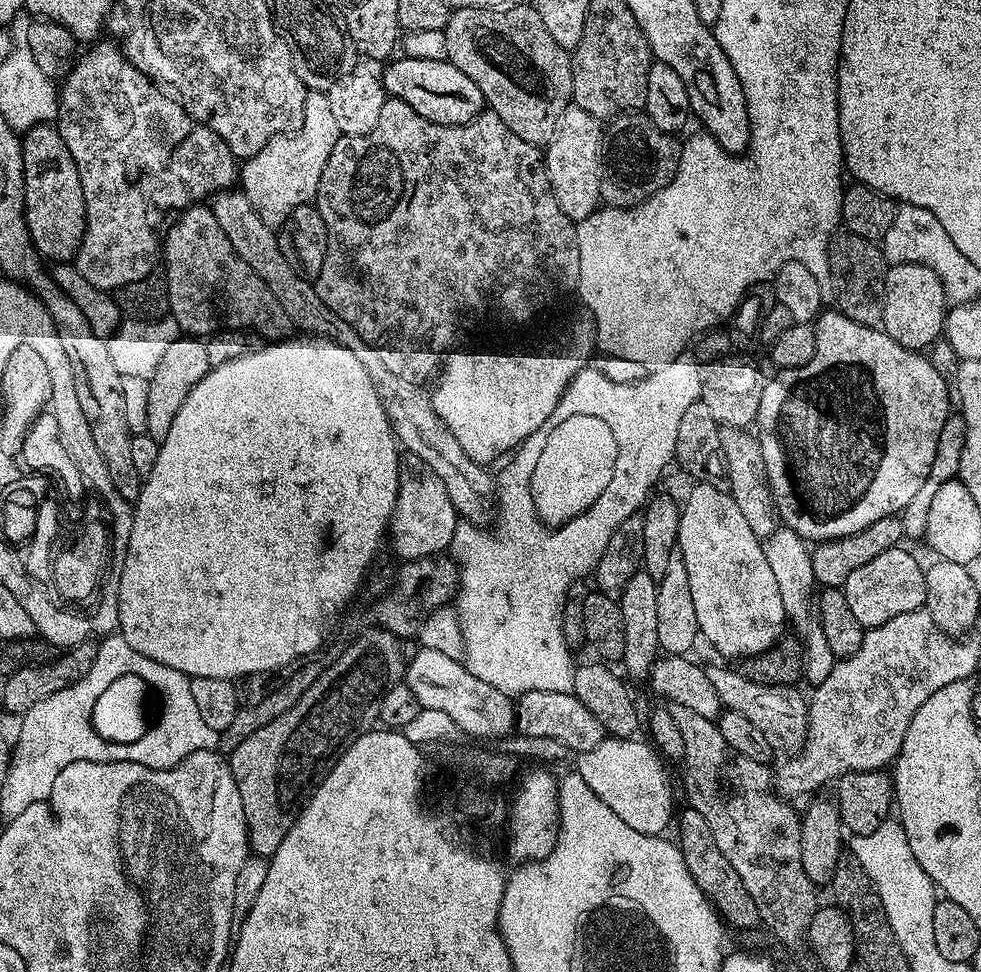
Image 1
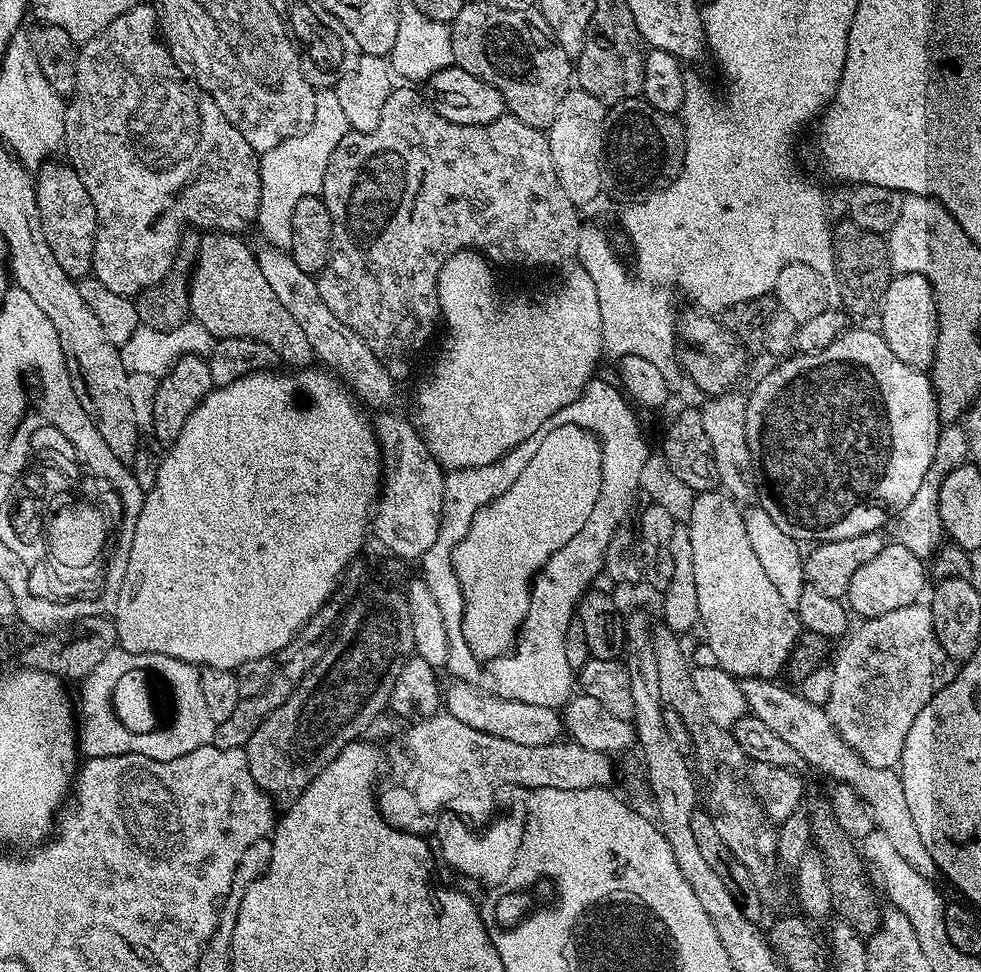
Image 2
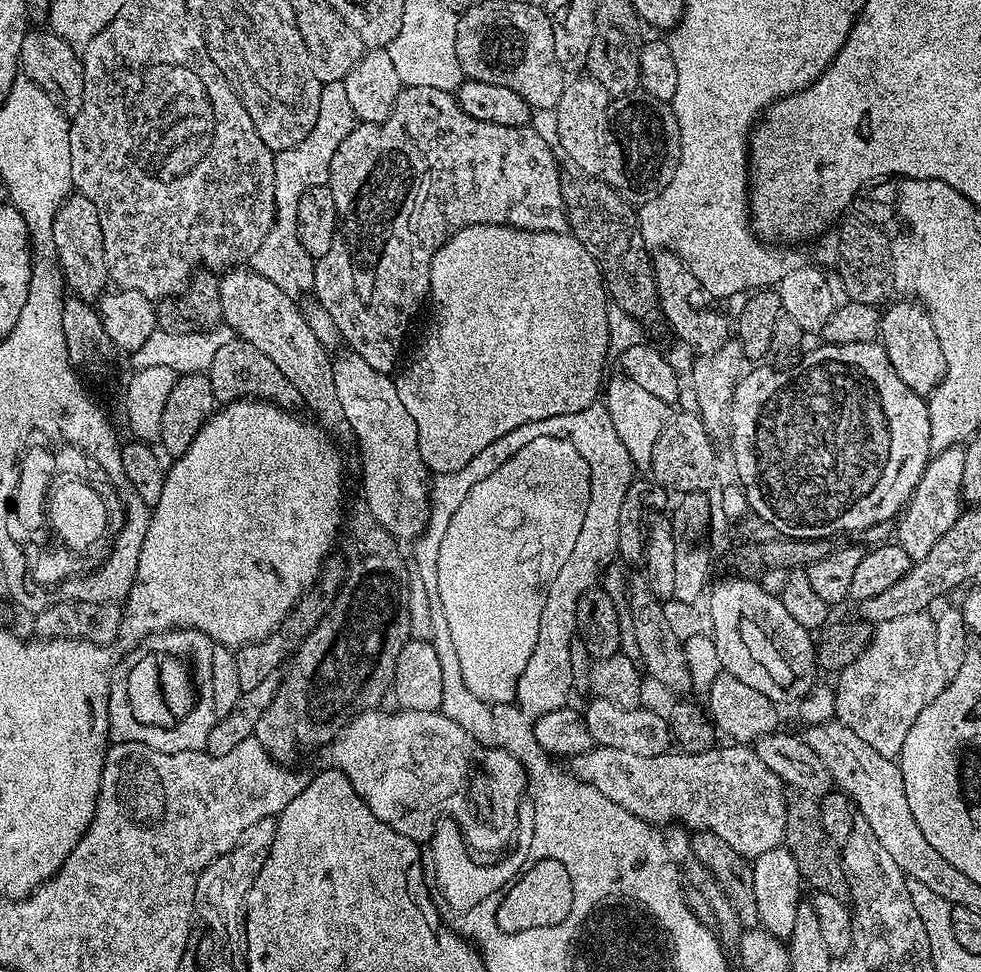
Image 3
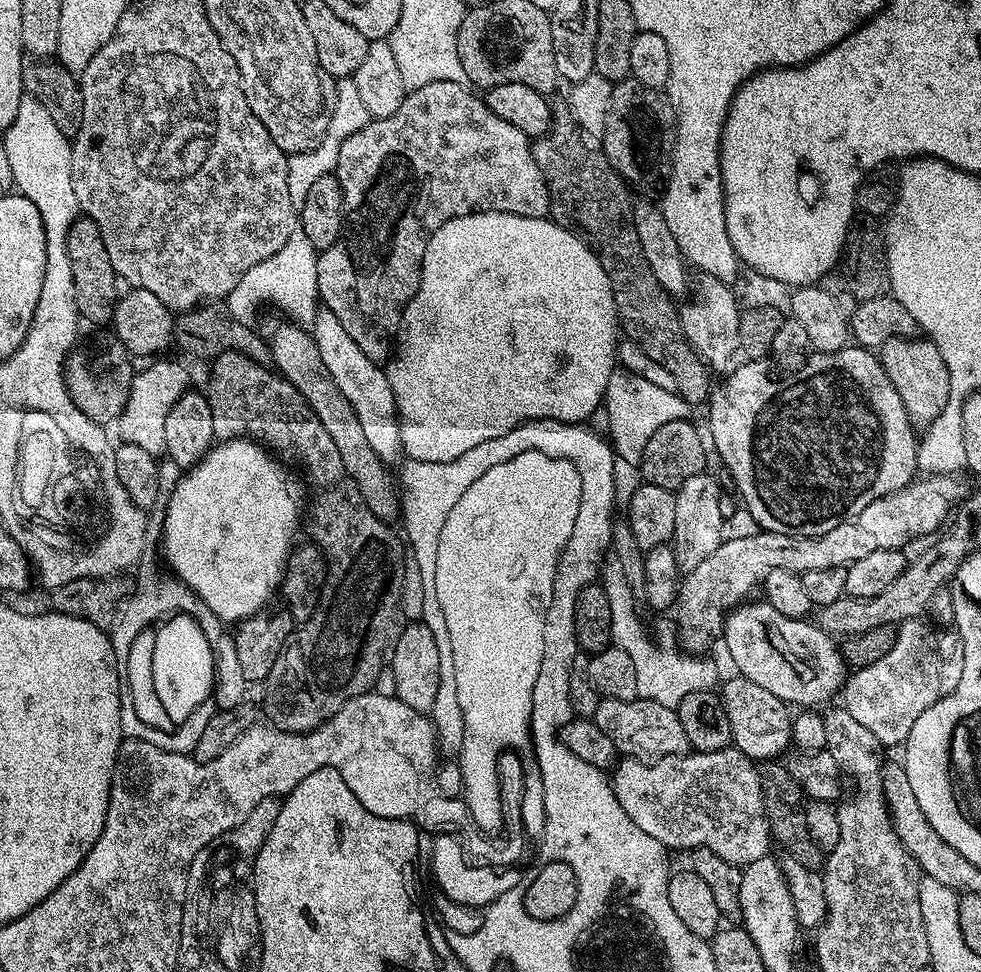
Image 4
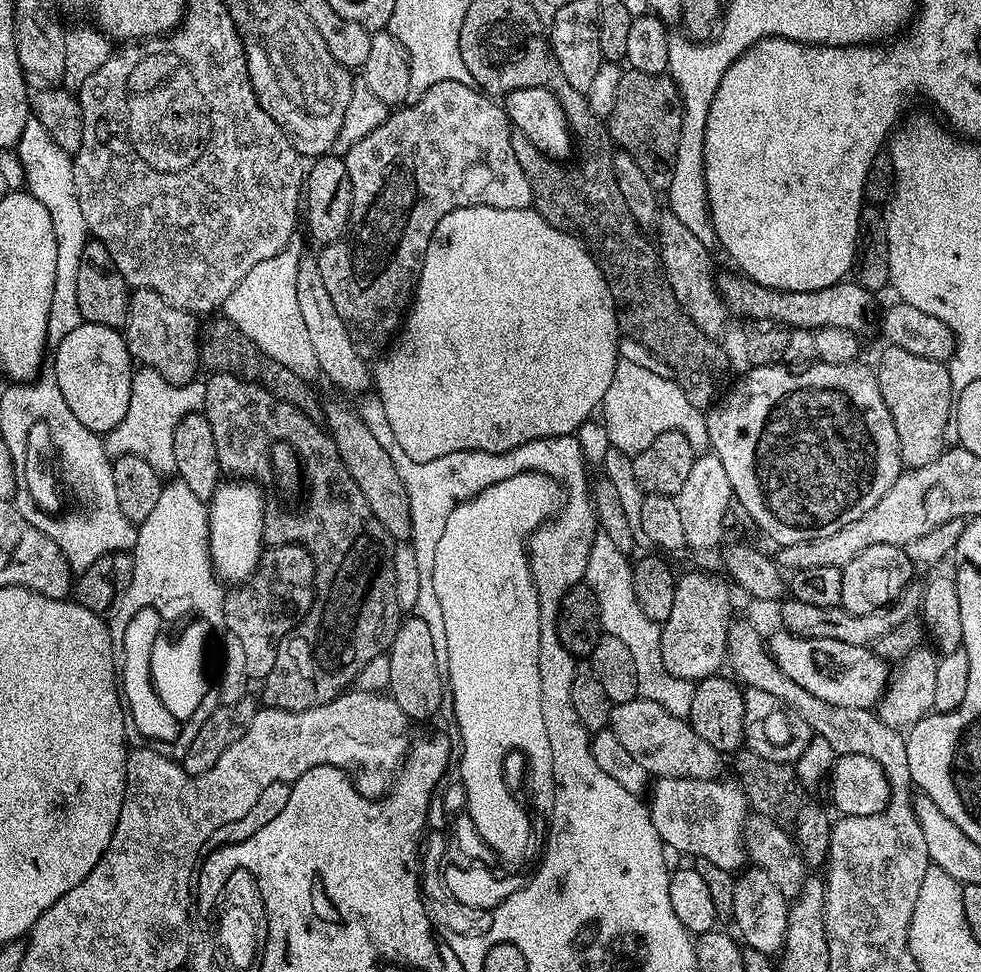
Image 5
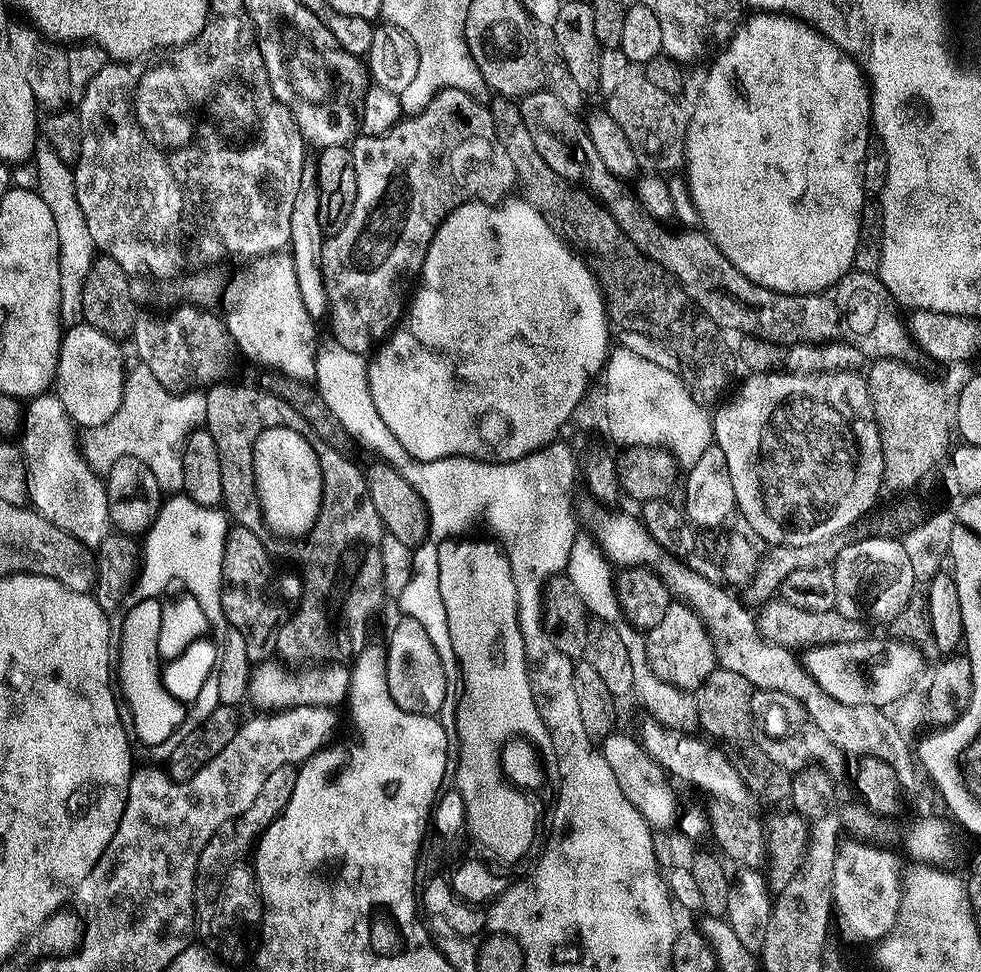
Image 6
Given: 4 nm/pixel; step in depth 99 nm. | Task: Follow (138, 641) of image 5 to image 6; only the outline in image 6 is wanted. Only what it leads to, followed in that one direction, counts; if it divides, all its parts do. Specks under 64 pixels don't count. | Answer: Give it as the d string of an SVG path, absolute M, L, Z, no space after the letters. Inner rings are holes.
M152 601L139 605L132 613L123 614L120 628L118 624L116 650L116 678L121 697L132 696L132 700L125 705L130 715L133 735L137 735L144 744L157 747L164 745L167 734L182 722L180 708L169 699L161 678L157 675L155 639L159 619L159 608ZM136 708L144 708L144 712L136 712ZM160 708L164 708L164 712L160 712Z

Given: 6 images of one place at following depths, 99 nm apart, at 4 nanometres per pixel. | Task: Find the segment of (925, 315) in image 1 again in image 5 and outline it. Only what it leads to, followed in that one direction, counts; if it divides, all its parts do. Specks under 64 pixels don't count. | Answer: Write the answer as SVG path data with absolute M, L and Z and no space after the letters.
M891 346L885 347L880 361L874 364L878 390L882 390L882 398L890 410L890 418L894 418L894 430L898 430L898 446L900 462L905 469L930 466L945 451L944 431L950 428L950 417L953 415L954 391L952 388L947 363L930 358L921 358L918 354L910 354L910 350L902 350Z

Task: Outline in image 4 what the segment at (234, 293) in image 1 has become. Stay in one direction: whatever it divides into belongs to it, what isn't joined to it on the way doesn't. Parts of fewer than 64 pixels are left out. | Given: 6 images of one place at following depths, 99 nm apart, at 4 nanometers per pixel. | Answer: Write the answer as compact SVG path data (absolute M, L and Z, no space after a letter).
M280 318L273 326L272 333L267 333L266 339L272 352L271 363L275 371L287 378L300 391L302 398L310 402L310 410L318 414L318 422L326 426L326 434L330 434L334 441L334 447L342 457L342 466L346 466L346 474L354 478L354 486L358 486L358 494L362 494L362 502L366 502L368 509L385 522L392 522L395 516L397 519L402 512L402 500L394 487L393 473L391 476L388 473L391 472L389 465L380 460L378 454L374 454L370 441L366 439L366 434L358 423L358 414L354 414L354 406L350 406L346 394L338 390L330 370L326 370L326 365L322 363L322 354L318 354L318 346L311 331Z

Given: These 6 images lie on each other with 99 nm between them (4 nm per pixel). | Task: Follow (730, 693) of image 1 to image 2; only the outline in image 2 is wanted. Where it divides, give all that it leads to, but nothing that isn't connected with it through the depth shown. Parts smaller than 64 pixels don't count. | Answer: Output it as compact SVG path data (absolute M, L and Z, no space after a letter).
M741 679L739 683L751 715L762 718L762 723L770 726L770 730L774 730L774 734L778 734L786 746L798 750L809 769L817 768L822 775L833 776L833 781L853 788L858 798L866 802L878 831L890 838L894 850L898 850L898 855L908 865L914 866L918 874L929 878L937 875L934 858L930 858L930 852L926 850L922 838L918 838L918 830L910 818L910 806L906 806L906 794L902 791L900 773L896 768L870 766L840 737L827 711L819 704L806 702L799 691L792 689L791 692L776 680Z

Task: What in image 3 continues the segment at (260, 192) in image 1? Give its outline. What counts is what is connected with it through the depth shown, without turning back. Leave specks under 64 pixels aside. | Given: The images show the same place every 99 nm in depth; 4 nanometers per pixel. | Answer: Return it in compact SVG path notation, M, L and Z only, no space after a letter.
M343 80L323 85L320 90L320 103L327 106L314 126L314 130L298 146L290 146L286 150L275 153L274 162L274 198L276 199L276 221L266 234L266 242L252 255L250 267L253 272L262 274L262 278L270 278L274 286L281 288L287 296L300 298L303 292L313 291L312 283L316 266L310 254L298 242L298 198L319 184L328 183L330 162L334 158L334 150L348 137L357 123L352 107L347 103L346 86Z

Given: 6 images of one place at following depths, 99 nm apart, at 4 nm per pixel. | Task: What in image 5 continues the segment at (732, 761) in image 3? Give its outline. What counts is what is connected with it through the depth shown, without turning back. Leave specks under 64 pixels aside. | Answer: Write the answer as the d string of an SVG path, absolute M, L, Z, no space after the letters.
M659 777L650 788L652 800L647 801L648 813L652 816L654 830L658 830L665 844L674 846L685 857L709 860L714 866L735 873L746 864L744 825L748 822L750 805L739 779L720 779Z

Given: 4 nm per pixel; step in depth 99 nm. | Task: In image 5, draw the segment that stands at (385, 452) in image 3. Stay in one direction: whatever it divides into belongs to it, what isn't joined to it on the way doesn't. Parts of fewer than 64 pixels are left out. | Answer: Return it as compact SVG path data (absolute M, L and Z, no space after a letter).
M305 254L298 262L298 306L302 313L302 319L306 321L306 330L310 333L310 342L314 345L314 354L318 354L320 371L326 377L329 376L334 383L350 392L369 391L374 376L356 343L350 338L346 330L346 322L342 322L338 310L326 291L322 279L319 259L315 255Z

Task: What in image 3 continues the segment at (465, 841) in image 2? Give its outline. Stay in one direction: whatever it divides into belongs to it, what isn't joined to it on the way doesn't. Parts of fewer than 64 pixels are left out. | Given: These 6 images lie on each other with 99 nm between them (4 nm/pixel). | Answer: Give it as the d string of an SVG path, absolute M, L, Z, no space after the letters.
M522 802L516 808L514 822L517 822L517 824L512 840L514 852L508 856L503 855L500 858L503 858L502 860L488 866L475 864L472 860L474 858L466 845L459 821L454 818L453 820L445 818L439 819L436 823L428 848L430 848L432 856L434 878L443 898L452 909L458 910L457 913L463 914L473 909L474 906L478 906L479 902L488 898L490 894L504 888L520 873L522 866L525 865L526 858L529 857L531 839L534 838L534 806L531 802Z

